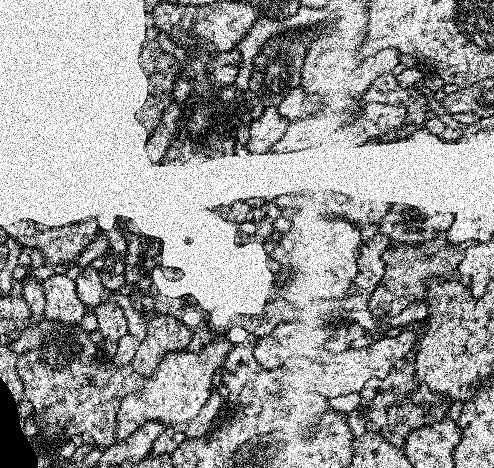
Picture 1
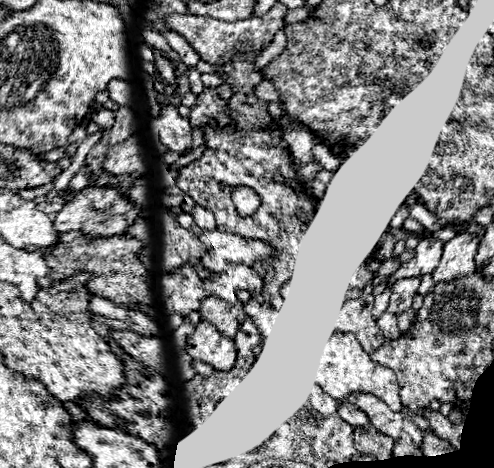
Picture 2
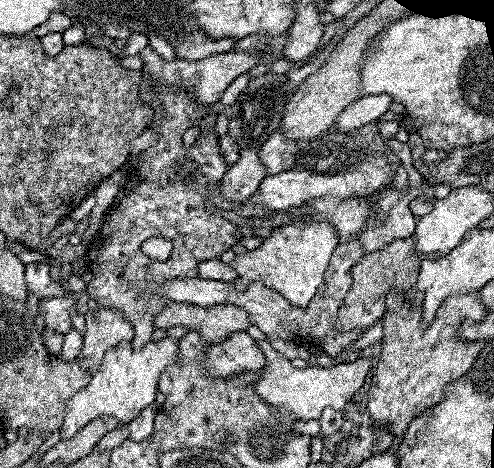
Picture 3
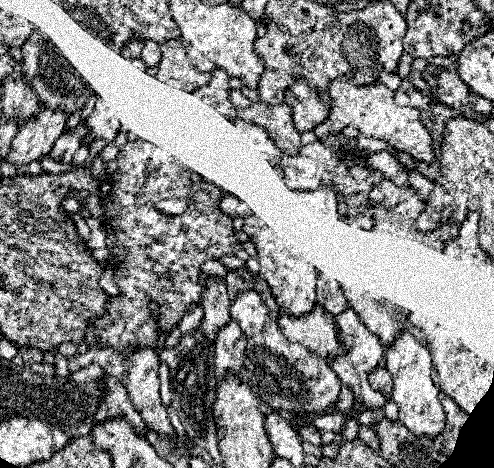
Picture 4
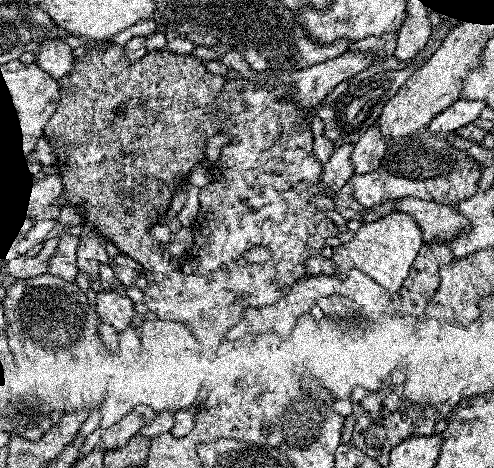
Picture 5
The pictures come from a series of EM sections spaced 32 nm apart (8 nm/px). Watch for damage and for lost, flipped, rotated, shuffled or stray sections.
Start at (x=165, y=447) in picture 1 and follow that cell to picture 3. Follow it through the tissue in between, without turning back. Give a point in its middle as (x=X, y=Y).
(x=110, y=441)

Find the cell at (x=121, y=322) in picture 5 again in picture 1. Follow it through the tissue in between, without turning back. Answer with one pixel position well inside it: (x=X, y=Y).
(x=111, y=323)

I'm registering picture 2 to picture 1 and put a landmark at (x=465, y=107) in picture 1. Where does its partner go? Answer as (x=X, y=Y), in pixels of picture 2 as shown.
(x=38, y=180)

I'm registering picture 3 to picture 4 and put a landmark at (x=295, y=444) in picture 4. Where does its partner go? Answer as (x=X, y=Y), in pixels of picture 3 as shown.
(x=378, y=112)

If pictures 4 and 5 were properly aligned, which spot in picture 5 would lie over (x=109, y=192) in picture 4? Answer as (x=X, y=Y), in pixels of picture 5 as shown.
(x=192, y=266)

